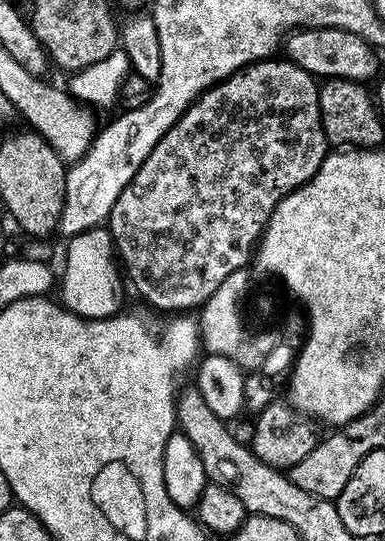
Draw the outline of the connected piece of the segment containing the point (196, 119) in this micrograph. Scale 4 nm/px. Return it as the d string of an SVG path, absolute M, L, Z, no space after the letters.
M273 57L249 63L247 67L234 72L220 83L215 83L208 91L203 91L189 105L186 113L182 113L182 117L178 117L178 121L162 137L162 141L158 141L158 145L154 145L154 149L150 149L150 157L146 157L146 161L142 161L138 173L134 173L134 177L130 181L130 185L126 185L126 189L122 189L122 197L118 197L118 201L114 201L114 209L106 220L115 250L126 268L126 279L128 275L133 289L150 306L157 307L160 311L172 311L168 313L195 312L197 309L203 308L204 302L212 296L214 289L218 289L218 285L222 285L222 281L226 281L226 277L230 277L230 273L245 270L249 266L247 263L250 263L253 258L260 237L263 235L276 206L292 191L297 191L302 184L309 183L314 177L314 173L318 173L318 169L322 165L326 154L326 140L320 120L319 96L320 88L317 76L311 75L309 71L302 69L287 58Z

